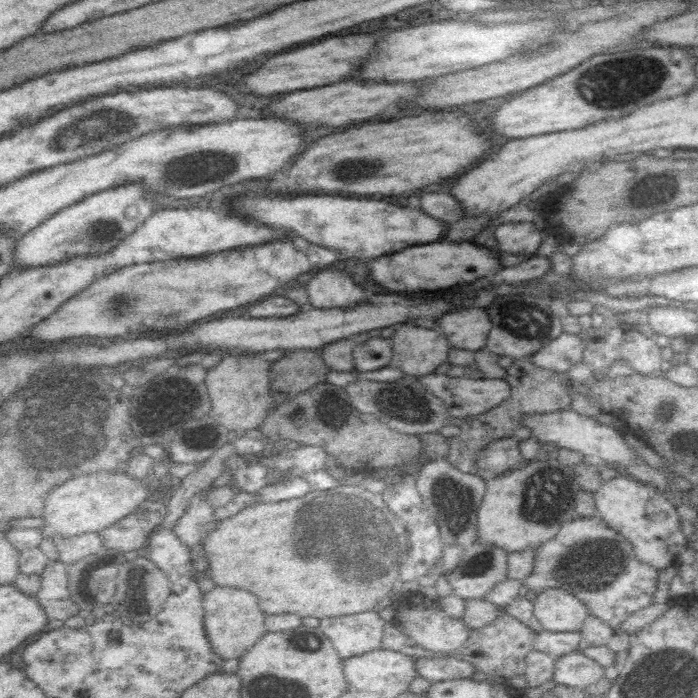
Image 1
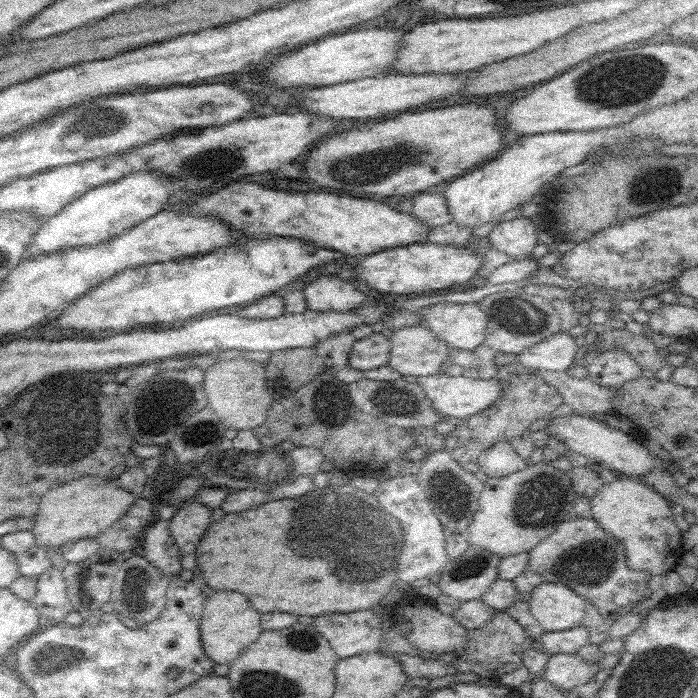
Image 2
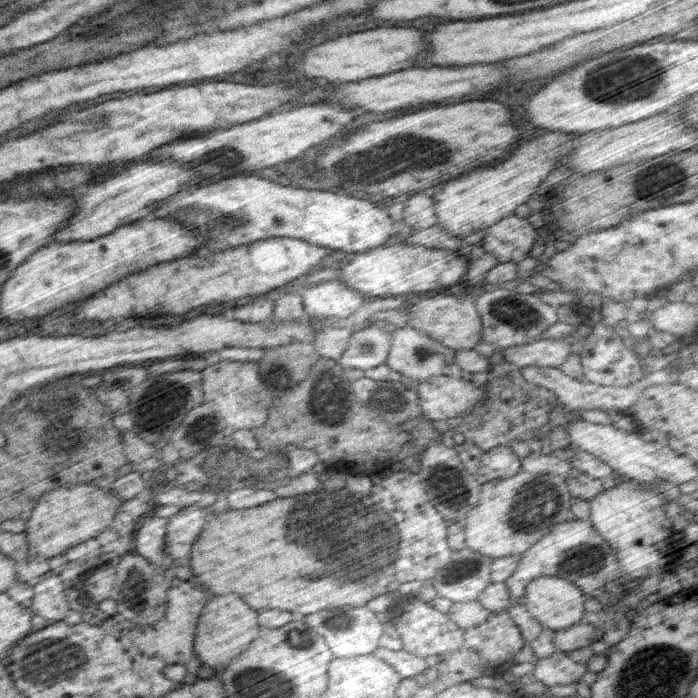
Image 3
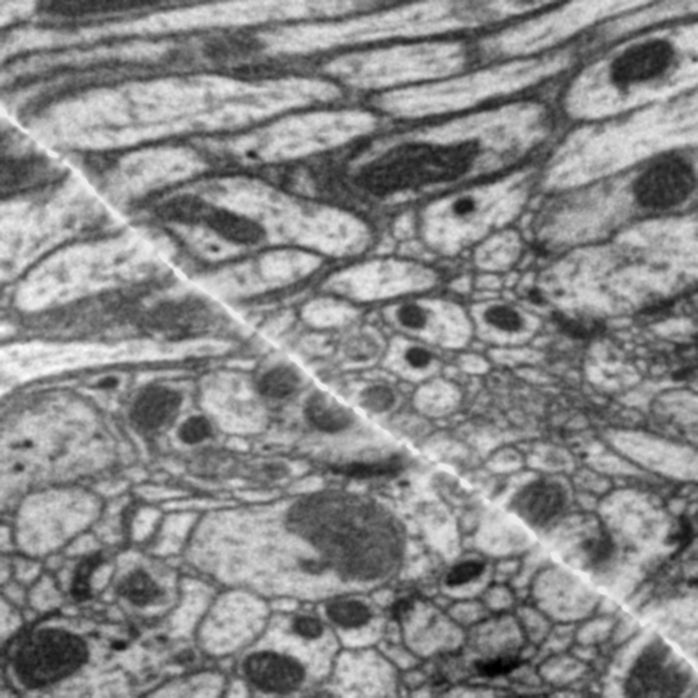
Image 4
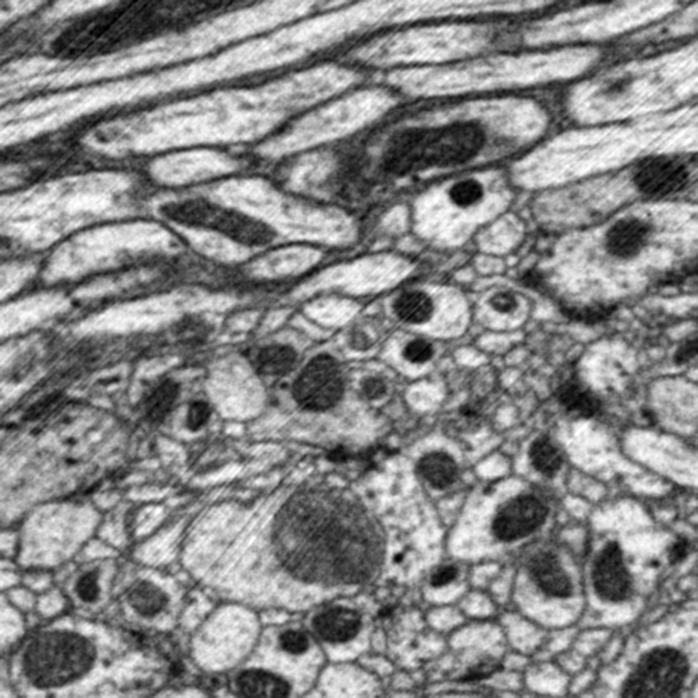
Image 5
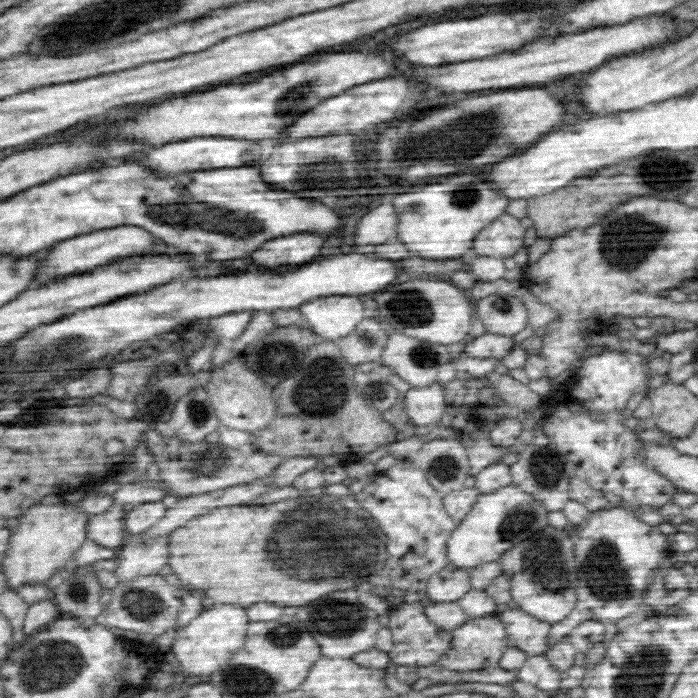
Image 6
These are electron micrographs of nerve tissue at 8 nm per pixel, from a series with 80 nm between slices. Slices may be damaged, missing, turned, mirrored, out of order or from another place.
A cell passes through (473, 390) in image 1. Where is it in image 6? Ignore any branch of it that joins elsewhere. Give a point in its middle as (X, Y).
(424, 406)

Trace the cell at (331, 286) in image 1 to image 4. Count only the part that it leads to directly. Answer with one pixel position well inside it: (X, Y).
(330, 314)

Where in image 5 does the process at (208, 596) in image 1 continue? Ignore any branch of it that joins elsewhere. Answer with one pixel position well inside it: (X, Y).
(230, 635)

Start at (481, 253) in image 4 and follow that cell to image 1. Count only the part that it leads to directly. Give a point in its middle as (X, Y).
(518, 239)

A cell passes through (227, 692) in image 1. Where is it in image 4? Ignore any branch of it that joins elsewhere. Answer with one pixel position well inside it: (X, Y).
(192, 696)

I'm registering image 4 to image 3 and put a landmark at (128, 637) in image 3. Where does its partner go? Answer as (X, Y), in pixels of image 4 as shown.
(131, 628)

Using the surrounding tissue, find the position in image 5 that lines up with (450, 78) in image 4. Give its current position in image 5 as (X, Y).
(436, 64)

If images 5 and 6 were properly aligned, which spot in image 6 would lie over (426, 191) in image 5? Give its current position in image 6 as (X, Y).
(424, 192)

